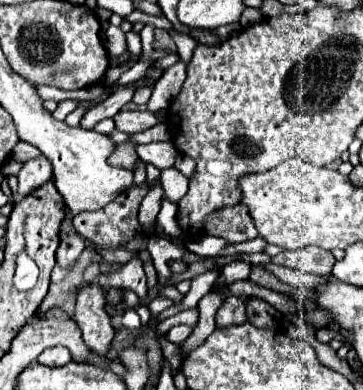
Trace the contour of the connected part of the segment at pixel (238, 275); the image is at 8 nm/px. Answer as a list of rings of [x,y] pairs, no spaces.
[[[233,260],[223,266],[223,274],[217,280],[217,284],[223,286],[223,284],[231,284],[235,280],[247,280],[249,274],[251,274],[251,264],[243,262],[243,260]]]

